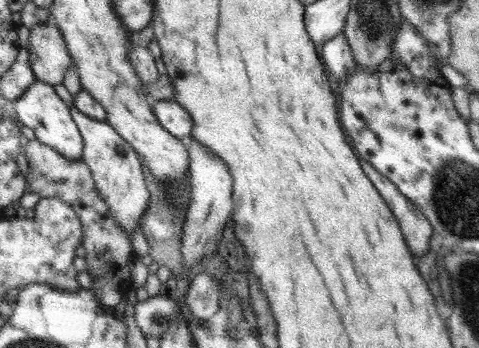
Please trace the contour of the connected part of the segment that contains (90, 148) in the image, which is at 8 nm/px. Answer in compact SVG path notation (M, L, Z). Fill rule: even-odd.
M74 106L69 109L83 140L81 160L88 164L94 179L95 191L103 197L108 210L115 217L116 224L131 236L140 225L140 219L146 212L149 199L141 157L108 122L88 117Z

